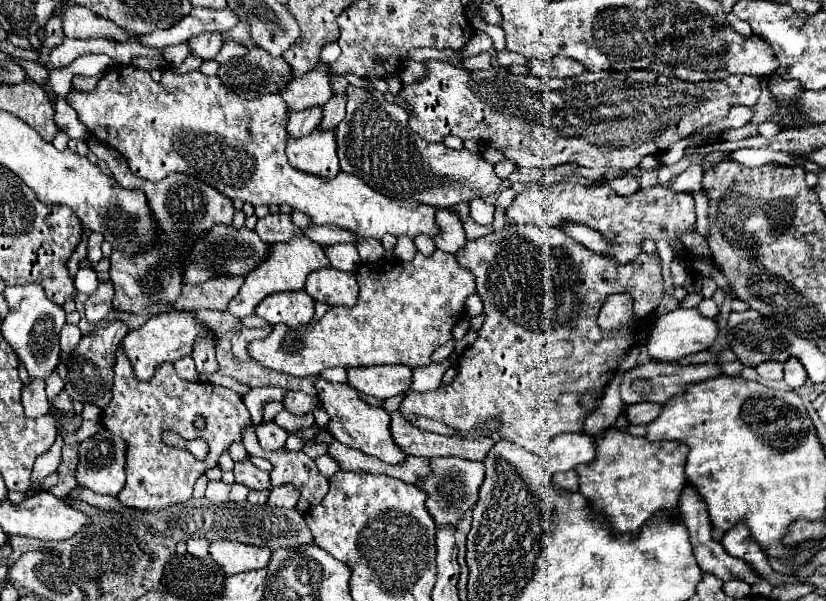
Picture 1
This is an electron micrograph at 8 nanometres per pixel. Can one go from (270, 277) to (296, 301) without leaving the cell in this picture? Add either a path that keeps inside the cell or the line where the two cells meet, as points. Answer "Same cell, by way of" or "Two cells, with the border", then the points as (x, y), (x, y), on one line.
Two cells, with the border (254, 314), (255, 308), (259, 305), (259, 302), (261, 302), (263, 298), (269, 296), (269, 294), (286, 291), (299, 291), (304, 289)

